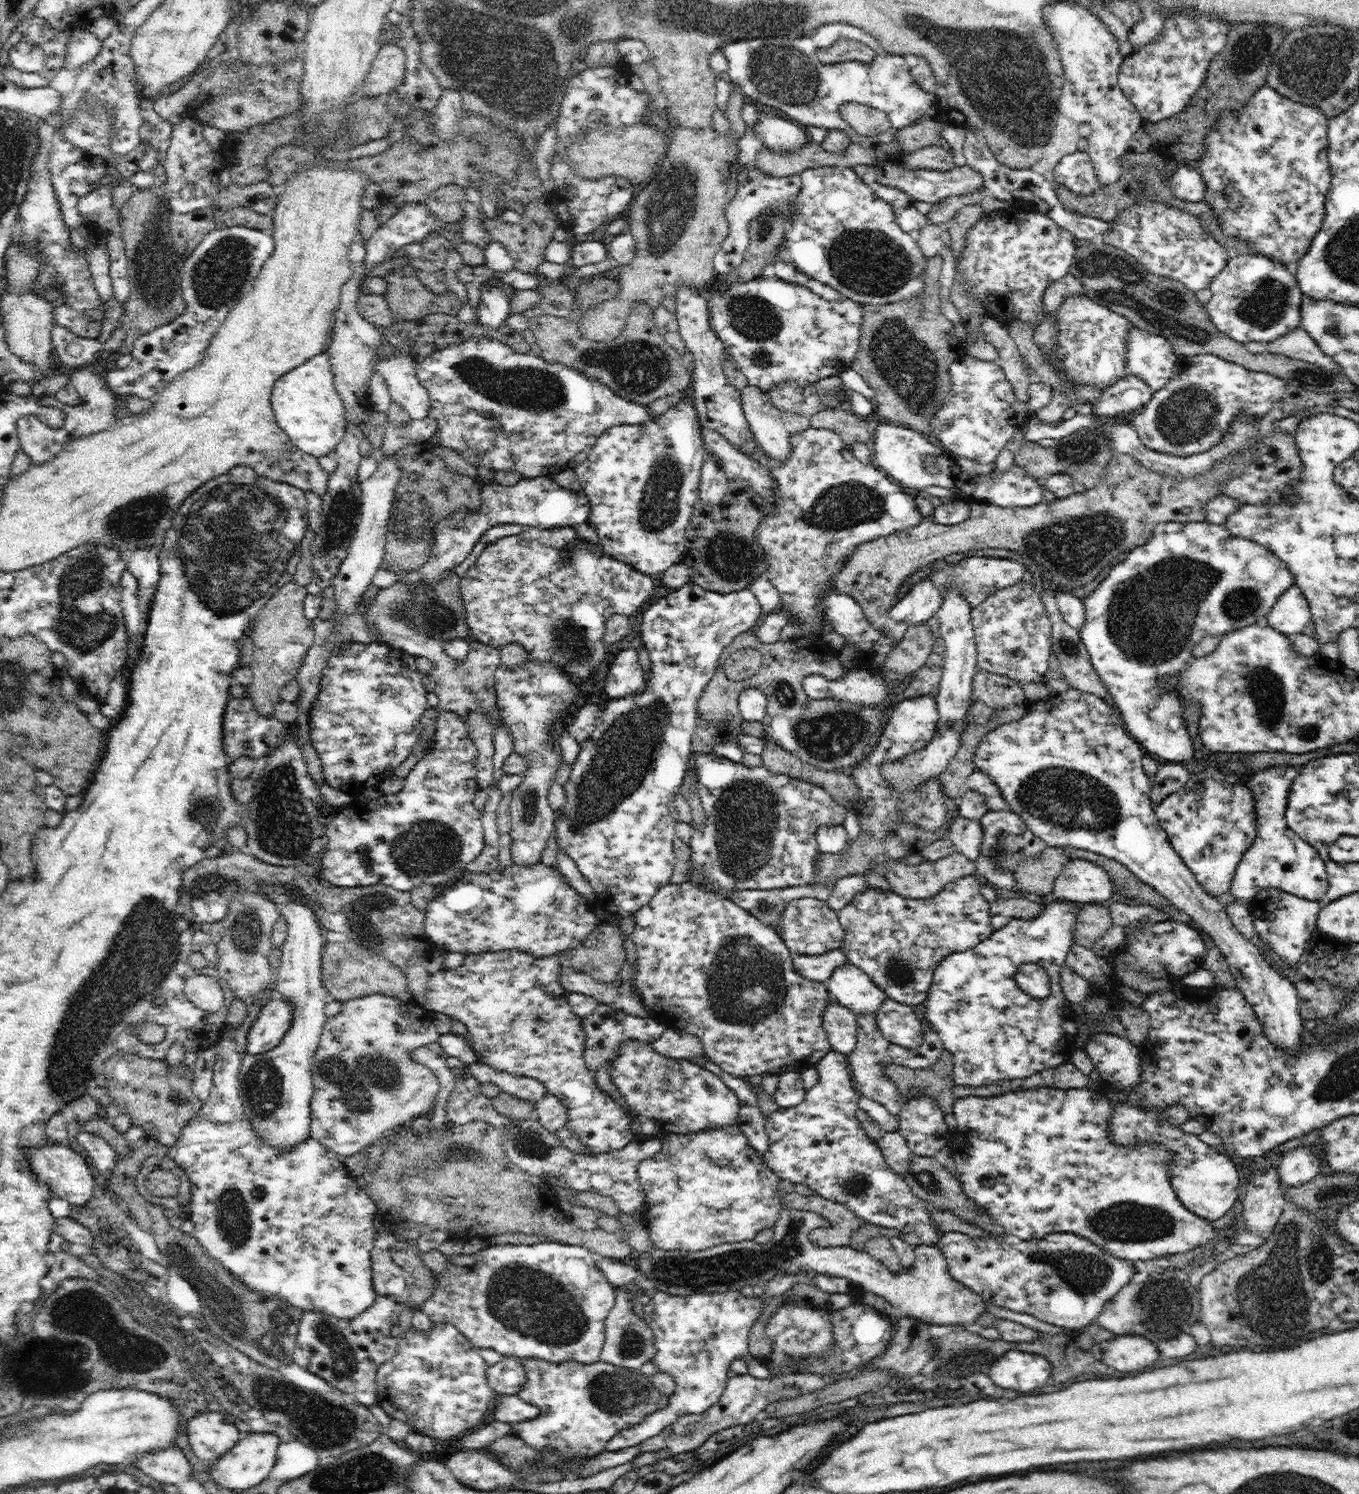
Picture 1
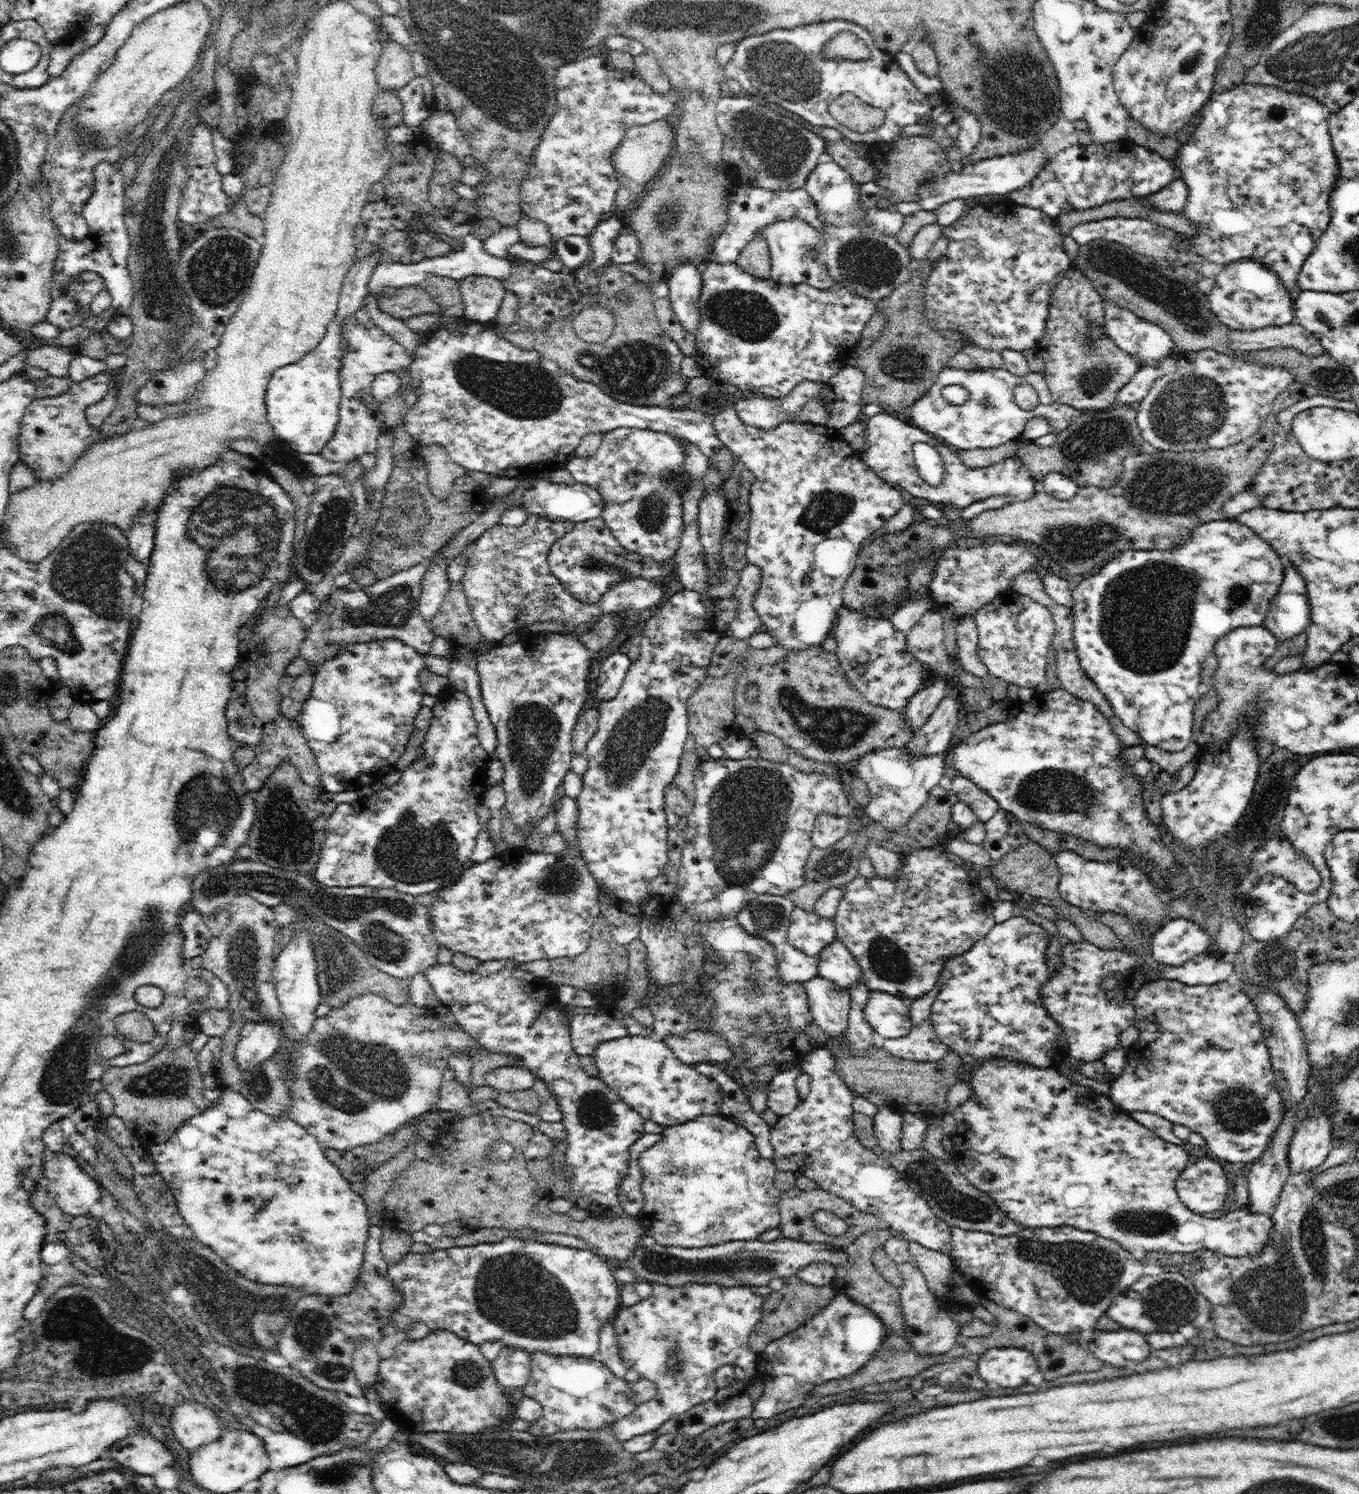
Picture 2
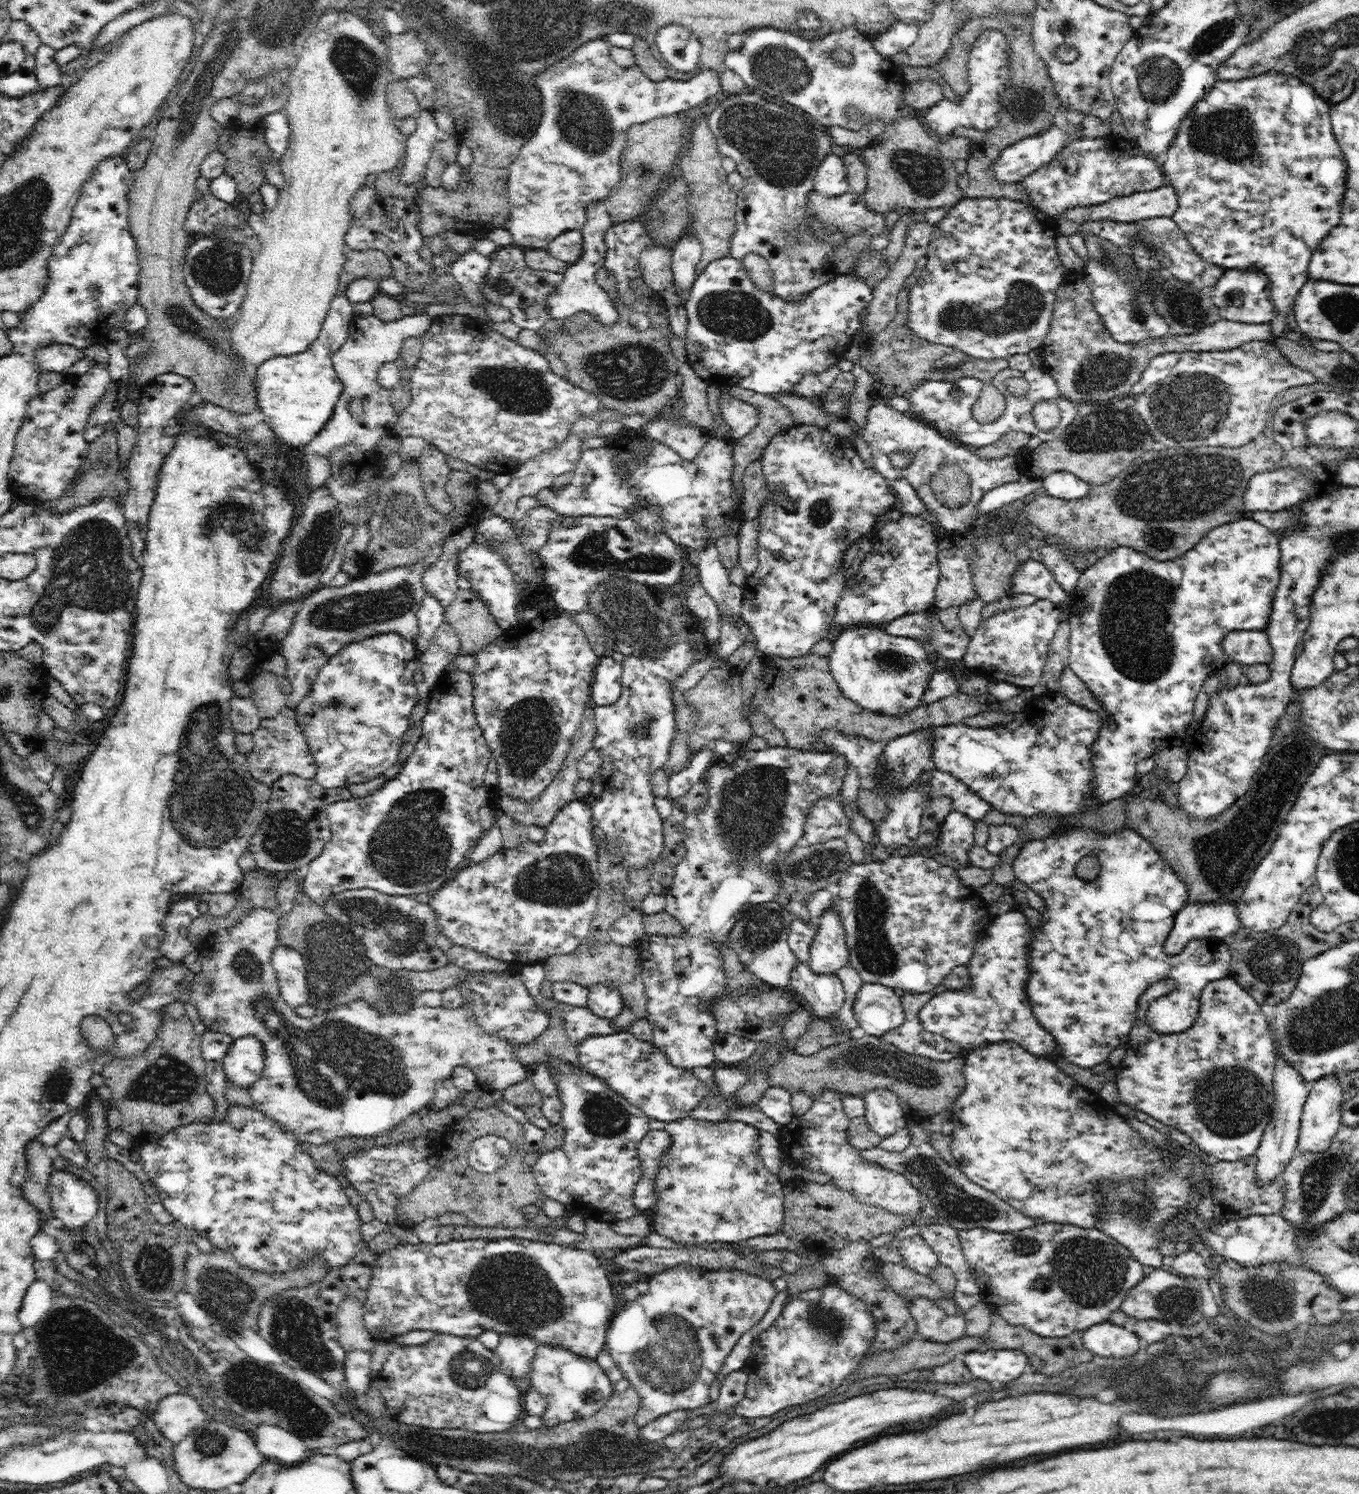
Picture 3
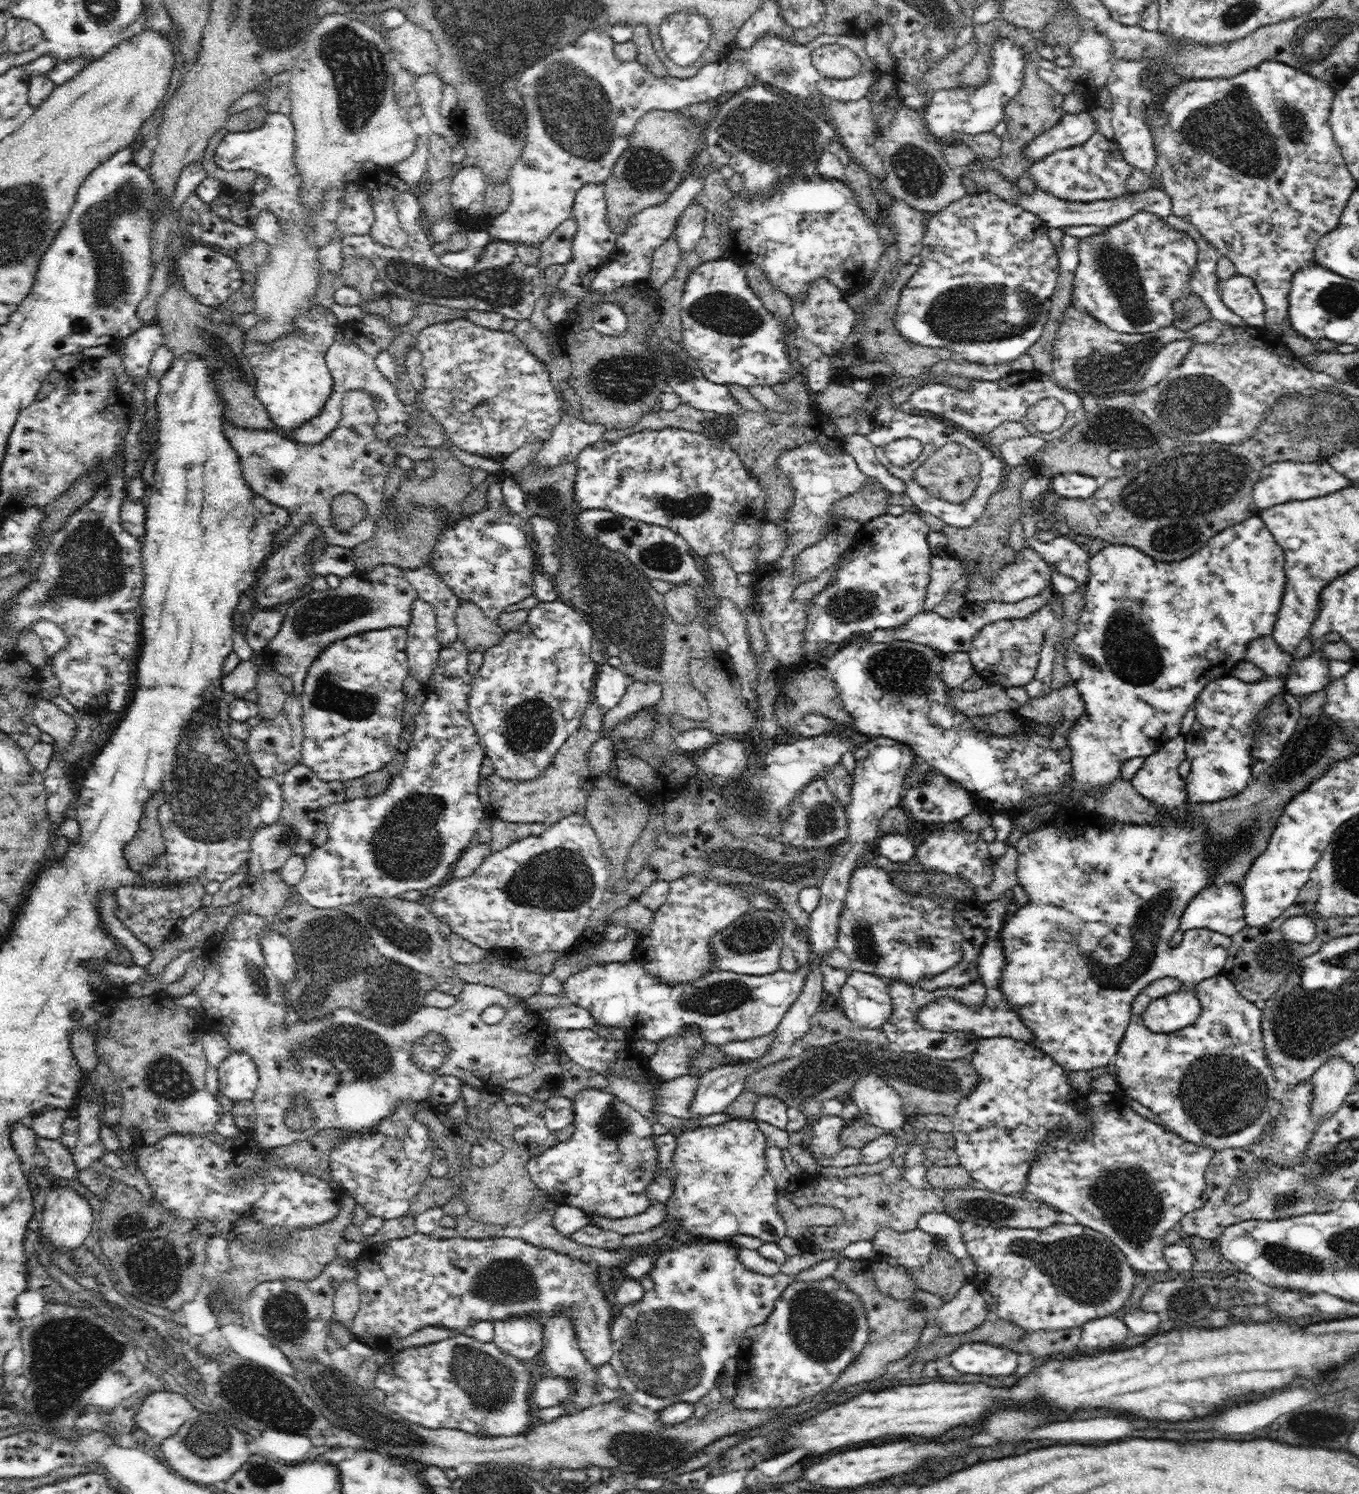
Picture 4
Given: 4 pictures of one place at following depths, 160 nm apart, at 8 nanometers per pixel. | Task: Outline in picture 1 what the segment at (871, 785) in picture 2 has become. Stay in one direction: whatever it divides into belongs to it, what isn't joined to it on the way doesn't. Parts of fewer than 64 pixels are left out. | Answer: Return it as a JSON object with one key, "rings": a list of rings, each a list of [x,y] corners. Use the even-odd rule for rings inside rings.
{"rings":[[[958,721],[953,727],[942,726],[936,731],[936,734],[932,737],[932,740],[916,750],[916,752],[910,752],[906,756],[902,756],[900,760],[894,760],[894,762],[886,762],[879,767],[879,772],[882,773],[882,777],[890,783],[890,789],[896,789],[896,791],[906,792],[915,789],[921,782],[924,782],[927,778],[936,777],[950,764],[952,758],[958,748],[960,748],[960,730],[965,728],[965,721]]]}

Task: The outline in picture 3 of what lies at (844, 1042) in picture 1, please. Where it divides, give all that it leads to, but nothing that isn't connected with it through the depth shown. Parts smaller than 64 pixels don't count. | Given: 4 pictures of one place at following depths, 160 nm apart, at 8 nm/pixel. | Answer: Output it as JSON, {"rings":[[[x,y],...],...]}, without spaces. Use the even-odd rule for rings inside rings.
{"rings":[[[797,961],[797,966],[792,970],[790,990],[800,998],[801,1002],[812,1009],[814,1016],[828,1018],[840,1012],[844,1004],[845,990],[837,974],[818,975],[812,972],[807,962]]]}

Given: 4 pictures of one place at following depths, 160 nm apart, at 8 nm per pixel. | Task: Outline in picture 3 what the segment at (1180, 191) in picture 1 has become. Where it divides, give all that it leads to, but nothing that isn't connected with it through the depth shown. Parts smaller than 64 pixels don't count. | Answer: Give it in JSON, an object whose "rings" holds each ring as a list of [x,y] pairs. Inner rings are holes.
{"rings":[[[1172,185],[1161,186],[1156,190],[1134,192],[1130,196],[1120,196],[1096,204],[1068,208],[1066,216],[1076,222],[1112,220],[1121,223],[1134,223],[1156,217],[1171,218],[1178,208],[1176,191]]]}

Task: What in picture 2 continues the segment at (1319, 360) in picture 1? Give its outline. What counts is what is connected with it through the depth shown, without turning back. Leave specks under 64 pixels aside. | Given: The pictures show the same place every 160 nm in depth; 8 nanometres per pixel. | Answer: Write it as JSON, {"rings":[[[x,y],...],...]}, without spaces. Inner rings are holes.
{"rings":[[[1296,322],[1258,330],[1228,330],[1228,347],[1234,351],[1257,351],[1280,346],[1295,348],[1308,356],[1325,353],[1318,337]]]}

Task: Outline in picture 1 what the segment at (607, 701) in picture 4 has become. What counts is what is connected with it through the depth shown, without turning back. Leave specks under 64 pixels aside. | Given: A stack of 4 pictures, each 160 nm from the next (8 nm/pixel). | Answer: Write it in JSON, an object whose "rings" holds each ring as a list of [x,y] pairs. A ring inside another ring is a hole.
{"rings":[[[638,649],[617,651],[603,671],[604,691],[611,699],[638,694],[646,688],[644,670],[638,663]]]}

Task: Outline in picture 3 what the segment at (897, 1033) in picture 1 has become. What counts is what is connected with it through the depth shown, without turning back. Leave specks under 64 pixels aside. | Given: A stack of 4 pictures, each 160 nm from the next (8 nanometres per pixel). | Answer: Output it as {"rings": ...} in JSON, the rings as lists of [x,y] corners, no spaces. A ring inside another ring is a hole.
{"rings":[[[863,983],[853,1004],[854,1017],[866,1034],[882,1038],[888,1030],[900,1028],[904,1009],[893,988]]]}

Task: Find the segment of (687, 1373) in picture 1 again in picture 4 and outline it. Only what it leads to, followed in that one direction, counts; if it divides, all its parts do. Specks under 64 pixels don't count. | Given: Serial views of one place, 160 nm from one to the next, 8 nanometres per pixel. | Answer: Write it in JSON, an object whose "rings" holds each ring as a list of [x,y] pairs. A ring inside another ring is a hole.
{"rings":[[[704,1240],[692,1245],[684,1245],[683,1247],[670,1248],[668,1250],[662,1250],[662,1254],[655,1257],[654,1266],[651,1268],[649,1275],[654,1281],[653,1289],[645,1291],[644,1296],[635,1303],[628,1303],[617,1314],[611,1323],[611,1345],[613,1348],[612,1356],[609,1363],[614,1367],[619,1378],[619,1390],[623,1394],[628,1394],[634,1398],[634,1401],[640,1403],[646,1408],[650,1408],[650,1411],[660,1413],[664,1408],[674,1404],[676,1402],[688,1402],[694,1404],[699,1400],[702,1400],[706,1394],[714,1388],[716,1381],[720,1378],[724,1371],[725,1362],[731,1357],[736,1357],[740,1344],[743,1342],[743,1337],[747,1329],[750,1327],[756,1327],[762,1325],[768,1318],[768,1315],[774,1310],[775,1302],[779,1298],[784,1288],[790,1283],[794,1282],[794,1275],[784,1275],[781,1271],[774,1276],[766,1276],[764,1274],[757,1274],[752,1270],[745,1268],[740,1261],[738,1261],[738,1247],[734,1246],[730,1242],[718,1242],[713,1240]]]}

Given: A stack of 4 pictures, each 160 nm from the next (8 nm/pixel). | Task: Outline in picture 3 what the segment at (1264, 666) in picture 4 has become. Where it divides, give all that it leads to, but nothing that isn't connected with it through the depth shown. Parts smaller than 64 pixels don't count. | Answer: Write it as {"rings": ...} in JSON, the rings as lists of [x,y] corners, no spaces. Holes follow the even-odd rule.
{"rings":[[[1265,630],[1229,632],[1223,638],[1221,648],[1230,663],[1242,666],[1269,664],[1273,659],[1273,650]]]}

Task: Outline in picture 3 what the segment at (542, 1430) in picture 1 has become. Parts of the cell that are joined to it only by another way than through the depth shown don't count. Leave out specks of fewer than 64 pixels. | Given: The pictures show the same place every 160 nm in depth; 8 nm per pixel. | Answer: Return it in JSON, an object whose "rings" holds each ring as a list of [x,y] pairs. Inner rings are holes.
{"rings":[[[539,1344],[531,1362],[531,1386],[546,1399],[543,1426],[588,1419],[596,1415],[616,1392],[596,1359],[574,1354],[561,1346]]]}

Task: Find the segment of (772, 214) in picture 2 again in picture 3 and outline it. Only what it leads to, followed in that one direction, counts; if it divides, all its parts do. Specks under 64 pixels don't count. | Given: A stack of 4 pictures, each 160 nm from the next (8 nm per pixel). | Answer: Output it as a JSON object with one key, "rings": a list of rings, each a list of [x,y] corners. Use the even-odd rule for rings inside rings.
{"rings":[[[812,189],[808,195],[807,208],[818,220],[836,227],[848,237],[861,233],[877,236],[887,232],[884,213],[869,209],[864,194],[848,192],[842,196],[828,196]]]}

